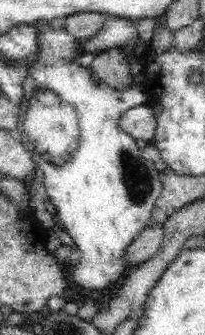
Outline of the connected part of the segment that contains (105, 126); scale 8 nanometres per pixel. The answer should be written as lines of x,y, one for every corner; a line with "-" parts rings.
40,23
32,27
36,29
37,52
33,56
33,61
26,66
26,76
22,80
24,100
28,100
34,88
47,88
55,92
62,100
73,106
77,114
79,136
76,152
64,165
50,164
32,150
32,146
26,146
26,151
30,153
43,178
44,187
48,193
47,199
56,207
56,214
61,220
62,228
76,244
73,249
74,253
79,255
79,260
77,260
78,265
70,270
71,279
86,290
108,292
108,288
120,282
130,270
124,265
122,254
125,248
151,223
152,209
163,190
159,171
154,167
154,162
142,157
140,148
136,145
136,139
124,132
119,125
119,118
127,110
135,106
151,104
151,101
142,86
134,85
128,91
118,91
96,82
90,67
82,66
77,62
77,58
81,55
82,44
65,27
53,29
52,26

